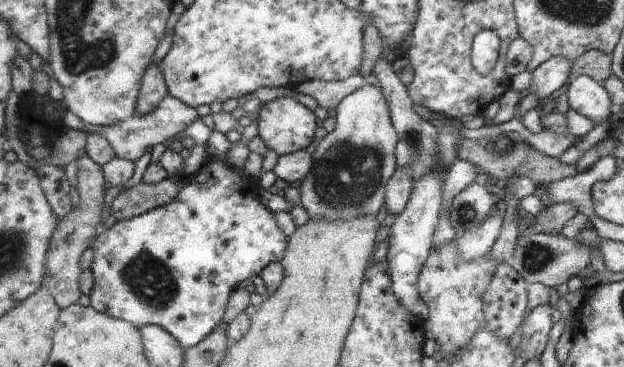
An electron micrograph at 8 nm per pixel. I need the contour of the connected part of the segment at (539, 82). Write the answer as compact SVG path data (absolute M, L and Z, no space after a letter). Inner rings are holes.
M559 55L548 58L531 71L531 85L523 94L534 92L538 96L538 102L543 97L549 96L551 92L555 92L569 81L570 63Z

